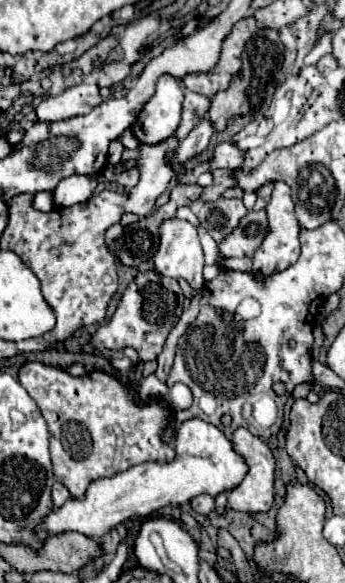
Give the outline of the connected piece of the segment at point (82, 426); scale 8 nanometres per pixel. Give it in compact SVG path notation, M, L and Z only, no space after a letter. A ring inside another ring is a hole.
M25 363L19 369L19 383L25 387L25 391L33 397L37 407L41 409L47 427L49 427L49 443L51 443L51 461L57 481L67 485L69 493L73 497L83 495L87 487L103 477L113 477L127 467L145 463L145 461L171 461L175 457L175 449L163 441L163 433L169 425L171 411L167 403L161 399L151 401L137 401L133 389L125 383L121 383L117 377L103 373L103 371L91 371L81 377L65 375L59 367L49 367L43 363Z

